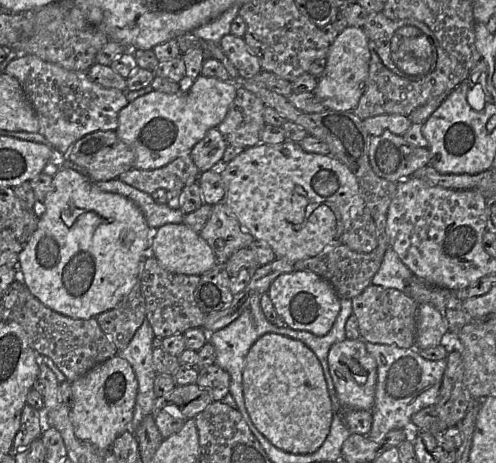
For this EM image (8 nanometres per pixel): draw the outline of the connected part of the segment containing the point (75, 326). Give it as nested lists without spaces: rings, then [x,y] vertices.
[[[24,284],[16,304],[9,312],[10,319],[16,321],[26,332],[35,352],[50,358],[69,382],[75,381],[118,353],[95,318],[75,319],[62,315],[43,305]]]

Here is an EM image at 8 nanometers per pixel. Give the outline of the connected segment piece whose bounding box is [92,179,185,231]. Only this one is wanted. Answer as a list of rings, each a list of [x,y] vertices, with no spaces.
[[[118,179],[92,181],[92,184],[102,191],[117,193],[133,201],[143,213],[152,231],[165,224],[183,222],[185,214],[180,209],[172,209],[167,204],[158,204],[151,195]]]

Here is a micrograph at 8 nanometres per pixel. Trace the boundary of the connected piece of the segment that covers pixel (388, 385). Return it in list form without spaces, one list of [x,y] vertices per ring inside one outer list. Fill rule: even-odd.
[[[365,343],[367,352],[377,365],[374,404],[370,410],[372,425],[368,436],[383,437],[390,431],[406,428],[409,423],[413,436],[417,436],[420,430],[411,423],[411,417],[421,409],[437,403],[447,366],[446,359],[427,360],[419,355],[417,347],[399,348],[393,345]]]

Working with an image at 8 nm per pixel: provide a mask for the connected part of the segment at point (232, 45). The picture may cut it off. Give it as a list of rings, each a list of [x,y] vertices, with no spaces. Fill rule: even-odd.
[[[232,34],[223,36],[219,46],[242,78],[252,78],[261,70],[259,59],[252,55],[243,37]]]

